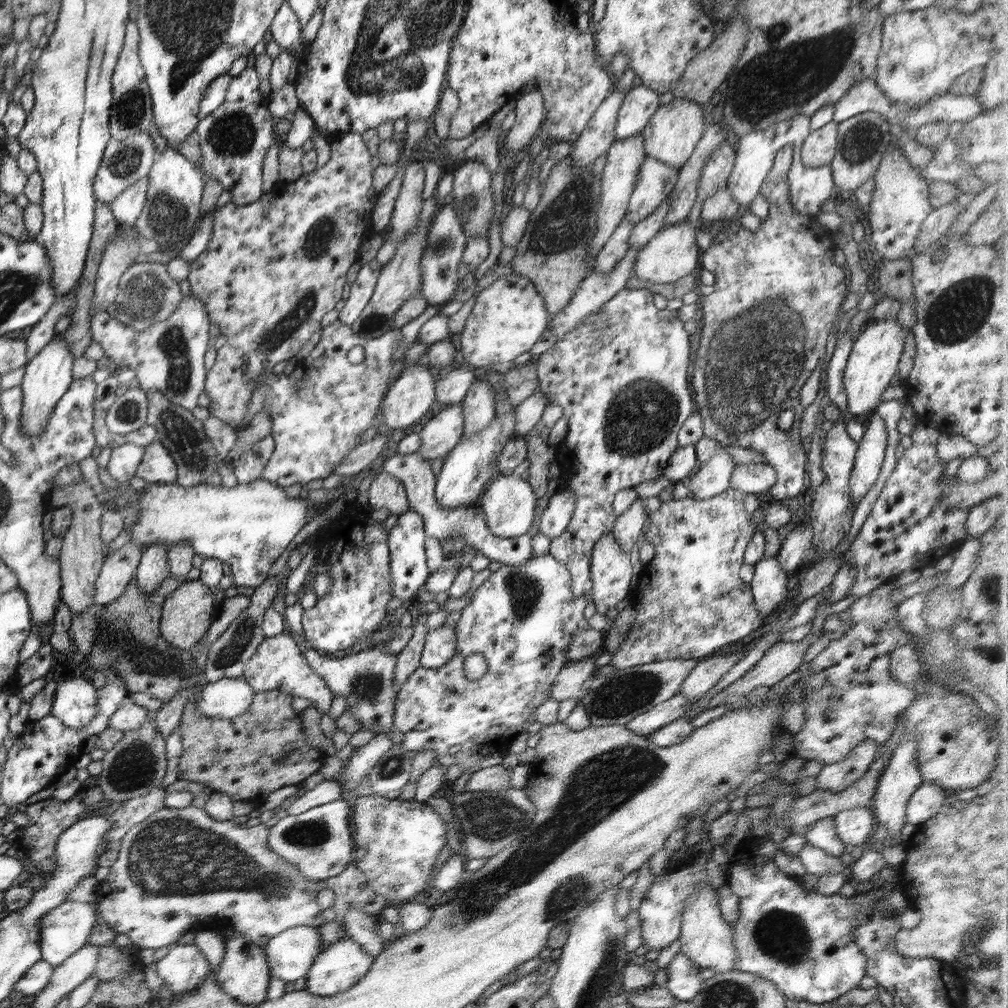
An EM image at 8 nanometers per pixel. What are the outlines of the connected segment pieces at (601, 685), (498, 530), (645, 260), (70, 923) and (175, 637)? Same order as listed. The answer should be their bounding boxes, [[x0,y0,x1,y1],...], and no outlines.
[[578,659,698,726],[478,473,538,538],[633,220,702,284],[41,901,96,968],[161,579,218,650]]

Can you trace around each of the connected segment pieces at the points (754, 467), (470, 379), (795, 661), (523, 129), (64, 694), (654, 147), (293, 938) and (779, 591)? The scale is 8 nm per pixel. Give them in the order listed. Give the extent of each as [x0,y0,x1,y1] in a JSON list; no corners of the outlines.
[[730,462,776,495],[435,367,474,405],[703,633,824,710],[502,86,545,153],[51,680,99,730],[641,98,706,169],[263,926,323,982],[749,555,790,616]]

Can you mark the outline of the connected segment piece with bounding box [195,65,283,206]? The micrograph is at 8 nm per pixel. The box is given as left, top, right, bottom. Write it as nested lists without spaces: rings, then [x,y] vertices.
[[[248,65],[240,75],[232,76],[222,106],[200,119],[195,130],[201,146],[202,170],[231,192],[232,203],[242,206],[256,202],[263,195],[264,156],[268,147],[280,143],[283,137],[273,131],[275,120],[268,111],[269,98],[259,93],[259,84],[255,65]]]

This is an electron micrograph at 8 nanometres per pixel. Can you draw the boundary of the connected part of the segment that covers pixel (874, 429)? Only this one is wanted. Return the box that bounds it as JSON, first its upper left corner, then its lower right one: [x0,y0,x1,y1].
[849,412,887,510]

